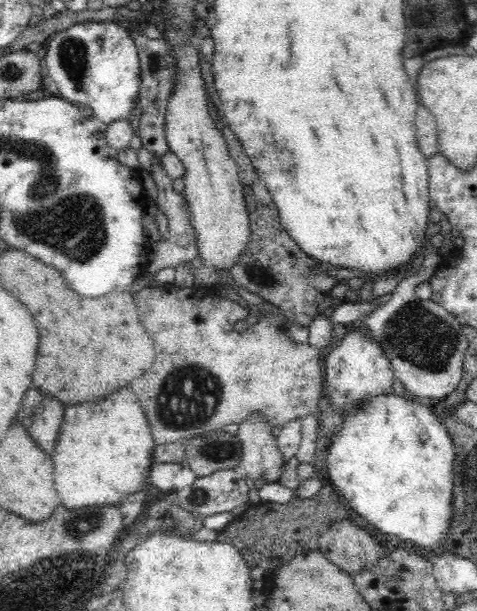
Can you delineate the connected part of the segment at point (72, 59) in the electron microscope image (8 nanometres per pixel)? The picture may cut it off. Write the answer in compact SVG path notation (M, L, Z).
M87 21L75 24L54 35L48 42L47 52L42 61L45 61L48 74L57 85L58 96L73 104L90 106L92 116L96 116L104 127L122 119L126 119L132 124L133 111L139 102L142 77L138 49L127 29L118 27L112 21L106 23Z

